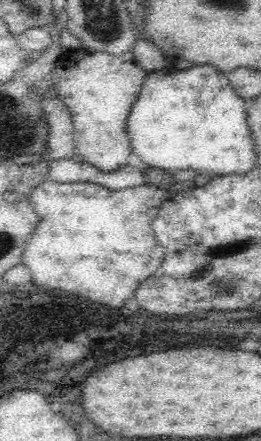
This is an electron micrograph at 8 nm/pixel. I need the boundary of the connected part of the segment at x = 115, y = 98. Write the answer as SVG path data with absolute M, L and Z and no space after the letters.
M84 49L64 54L62 63L51 72L51 80L55 82L59 100L67 104L74 125L76 154L80 154L88 164L95 166L100 172L110 172L128 163L132 153L132 145L127 133L127 118L134 101L141 91L142 83L148 72L134 61L131 51L120 56L107 52Z

